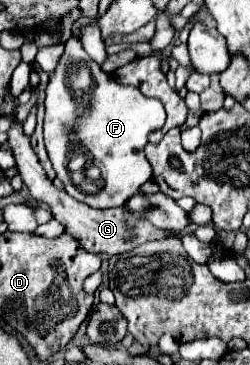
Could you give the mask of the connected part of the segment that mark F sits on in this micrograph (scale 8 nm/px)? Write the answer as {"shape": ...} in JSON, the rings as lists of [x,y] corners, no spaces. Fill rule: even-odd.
{"shape":[[[69,39],[65,45],[65,53],[53,71],[49,85],[45,89],[47,97],[44,100],[43,137],[49,159],[61,179],[65,191],[77,199],[87,203],[95,209],[109,209],[109,207],[123,207],[139,187],[151,179],[153,169],[143,155],[143,147],[147,145],[147,135],[151,129],[157,129],[165,123],[163,103],[159,99],[145,97],[137,87],[125,87],[117,83],[111,75],[103,73],[101,67],[83,51],[79,39]],[[87,69],[93,79],[93,93],[89,99],[89,113],[85,107],[77,105],[75,101],[75,87],[71,85],[71,77],[77,77],[79,71]],[[81,145],[89,151],[93,165],[101,171],[101,185],[103,187],[87,187],[87,181],[71,181],[69,169],[69,153]]]}

